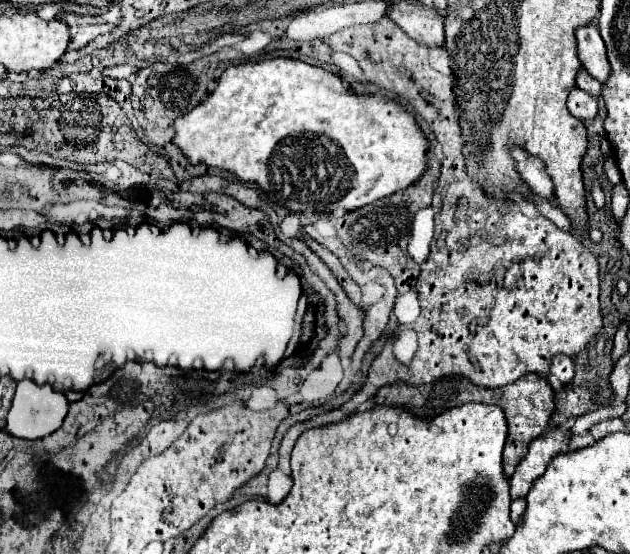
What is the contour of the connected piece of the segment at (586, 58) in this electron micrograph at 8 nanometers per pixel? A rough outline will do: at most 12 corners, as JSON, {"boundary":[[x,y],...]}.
{"boundary":[[597,24],[579,26],[577,54],[593,78],[609,78]]}

